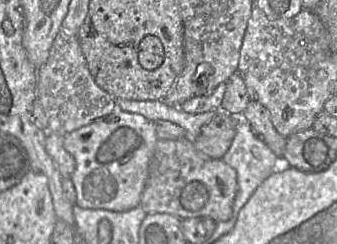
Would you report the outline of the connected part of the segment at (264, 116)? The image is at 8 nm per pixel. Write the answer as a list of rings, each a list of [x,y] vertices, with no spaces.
[[[250,100],[248,106],[243,111],[243,115],[249,122],[254,134],[264,141],[278,158],[283,157],[286,137],[282,136],[275,129],[270,111],[259,101]]]

